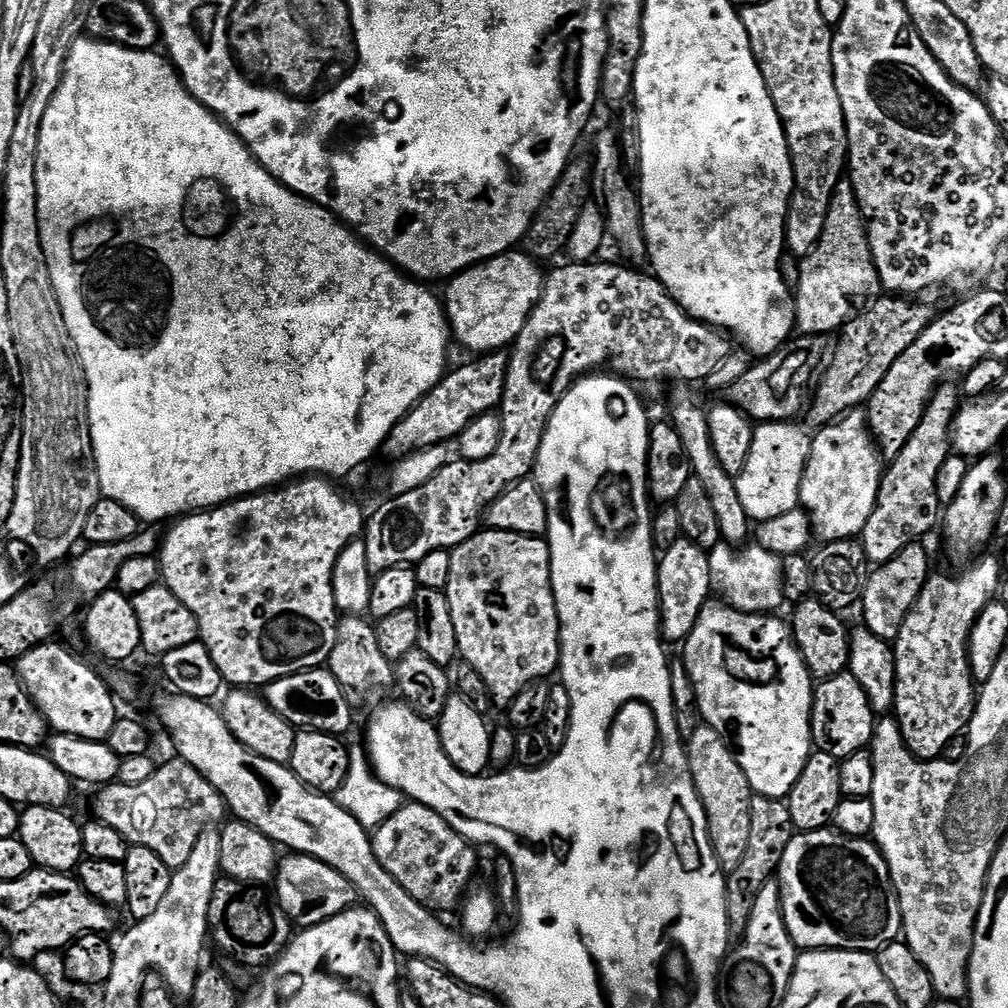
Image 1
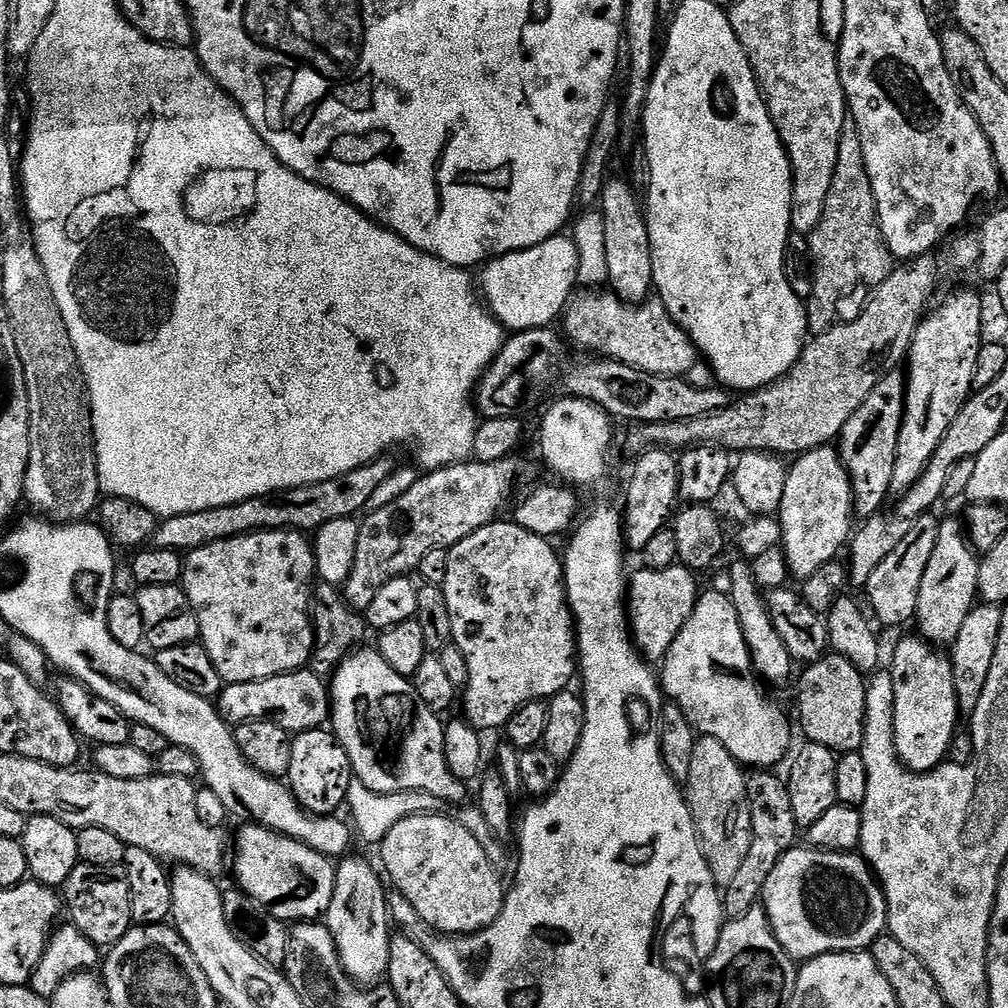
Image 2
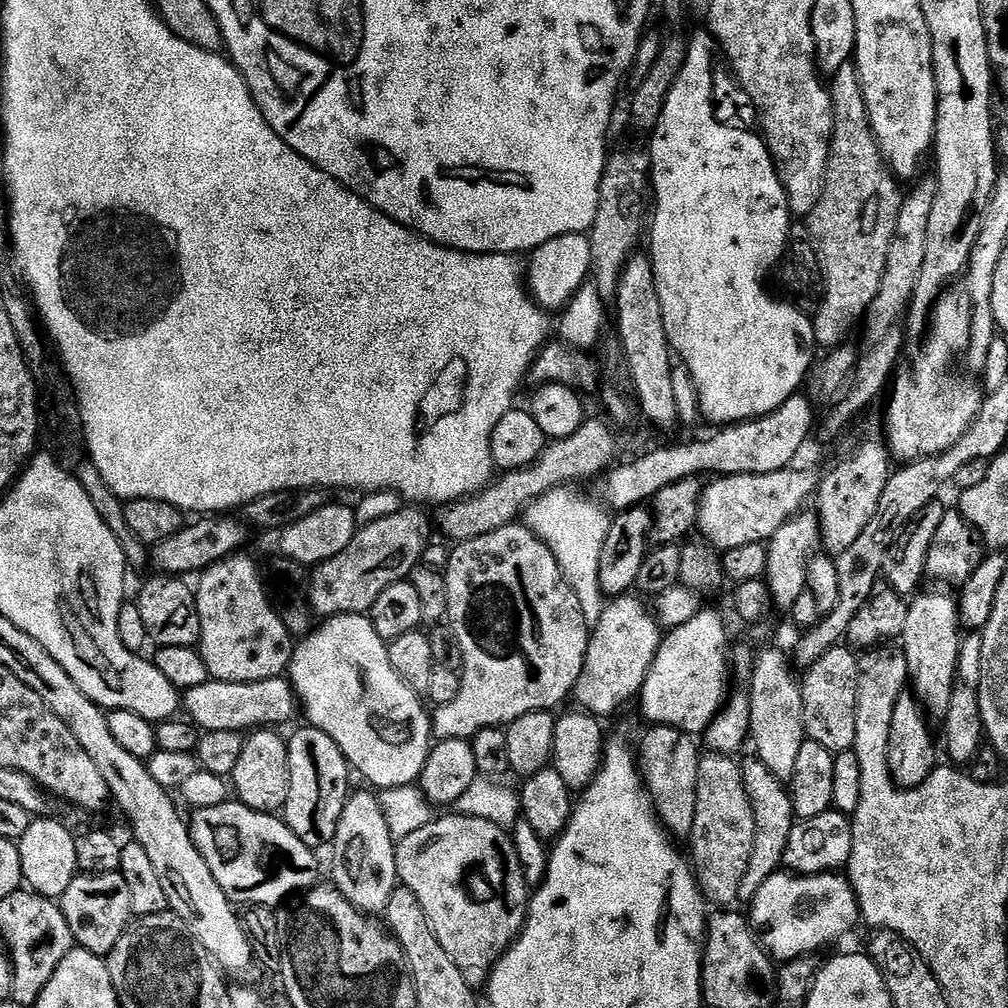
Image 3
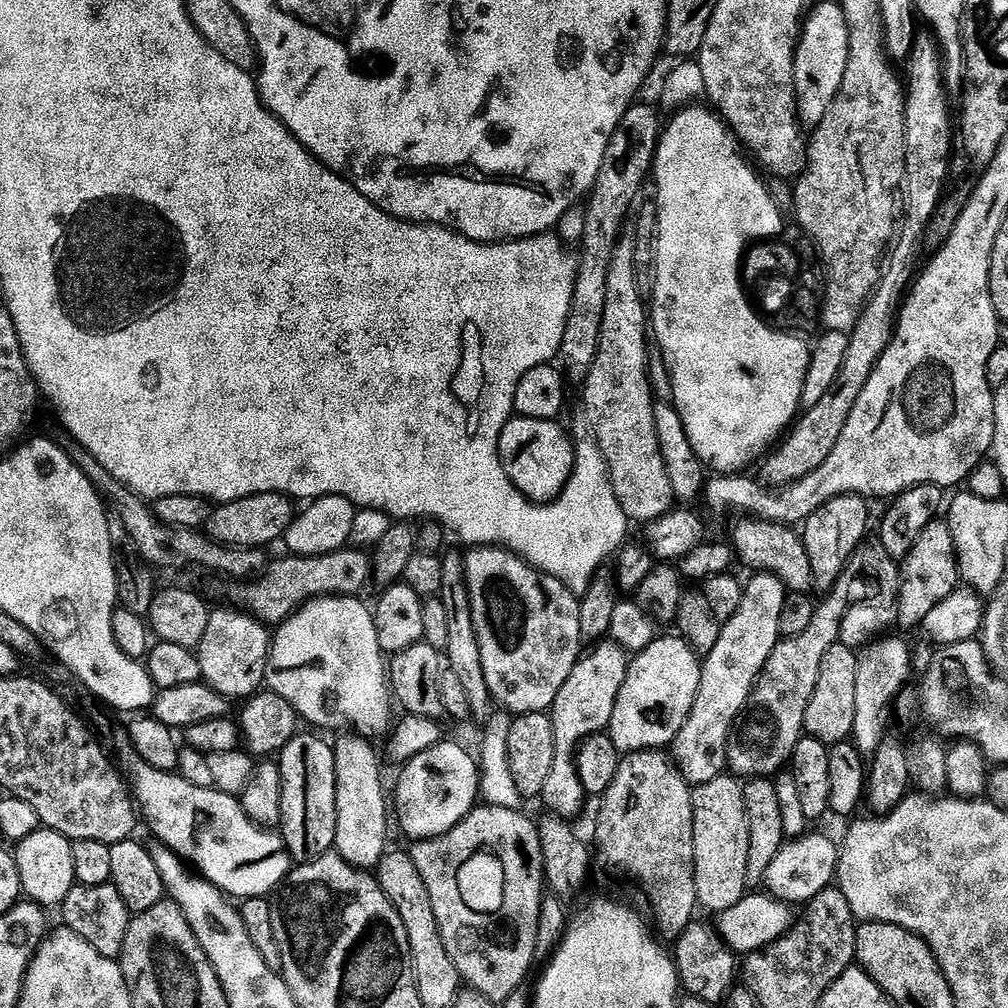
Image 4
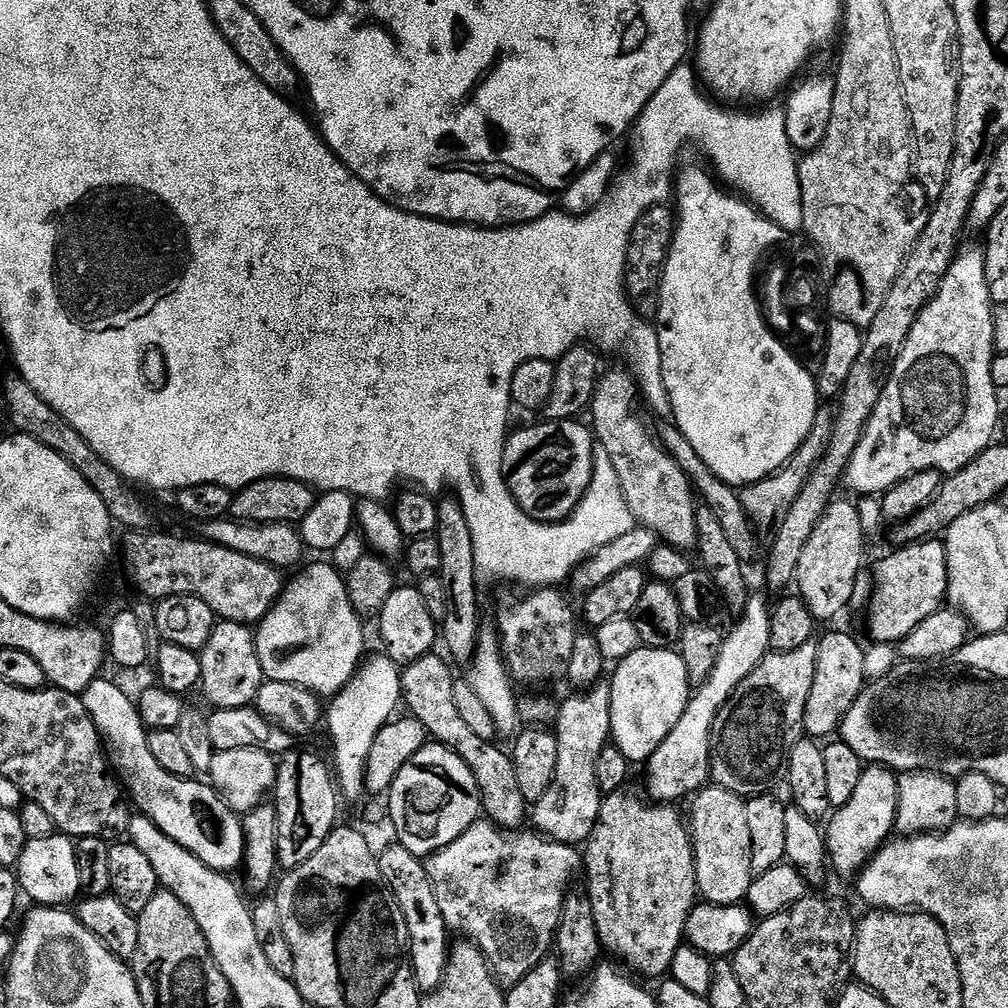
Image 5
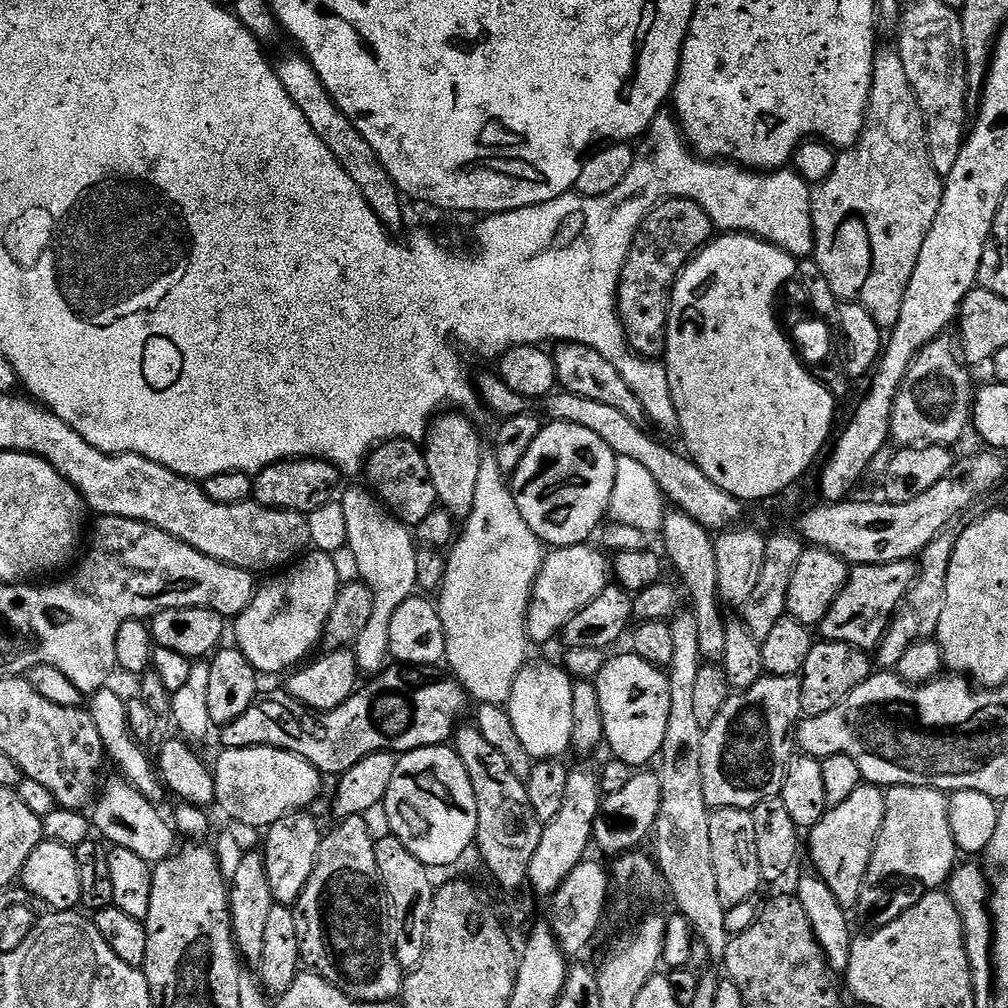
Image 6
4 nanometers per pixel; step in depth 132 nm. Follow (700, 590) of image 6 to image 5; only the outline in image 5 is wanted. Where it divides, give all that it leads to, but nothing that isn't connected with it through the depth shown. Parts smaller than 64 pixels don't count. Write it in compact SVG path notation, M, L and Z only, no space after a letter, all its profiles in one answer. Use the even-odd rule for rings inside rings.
M605 371L601 375L596 381L596 393L590 401L590 428L595 443L610 454L622 494L633 512L635 523L650 529L671 548L695 549L697 503L694 501L694 489L678 462L670 458L670 454L653 433L652 436L648 433L643 418L636 413L636 400L638 385L631 371Z

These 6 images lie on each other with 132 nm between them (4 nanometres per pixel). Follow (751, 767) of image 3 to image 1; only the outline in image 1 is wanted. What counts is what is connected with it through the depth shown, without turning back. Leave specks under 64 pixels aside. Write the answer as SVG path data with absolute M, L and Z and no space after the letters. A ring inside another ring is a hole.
M753 795L750 802L750 846L746 846L742 862L738 862L738 866L730 869L726 876L726 922L729 937L733 941L739 942L746 934L750 910L754 910L758 890L762 890L762 886L766 886L766 882L777 875L782 854L786 854L786 846L790 846L795 832L796 827L784 800Z

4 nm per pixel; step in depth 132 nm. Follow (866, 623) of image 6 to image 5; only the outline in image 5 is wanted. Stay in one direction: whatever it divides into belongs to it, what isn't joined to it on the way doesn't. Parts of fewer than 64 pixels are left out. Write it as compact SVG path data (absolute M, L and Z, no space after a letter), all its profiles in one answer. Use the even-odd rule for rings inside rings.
M929 538L927 540L915 540L912 544L905 544L897 547L896 552L892 552L877 568L874 568L874 583L872 585L872 598L868 601L866 615L868 615L868 632L872 635L871 639L878 644L899 645L902 638L906 638L906 634L910 634L910 630L914 630L914 626L918 626L918 622L924 622L930 614L934 614L945 603L948 594L948 559L946 558L946 550L944 549L943 539Z

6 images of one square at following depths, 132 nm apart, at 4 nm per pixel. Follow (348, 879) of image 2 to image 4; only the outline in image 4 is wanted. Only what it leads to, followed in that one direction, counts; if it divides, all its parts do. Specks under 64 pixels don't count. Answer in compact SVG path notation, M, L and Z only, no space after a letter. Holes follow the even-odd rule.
M344 736L335 741L336 754L336 855L351 868L376 870L388 840L388 800L380 777L380 760L365 739Z

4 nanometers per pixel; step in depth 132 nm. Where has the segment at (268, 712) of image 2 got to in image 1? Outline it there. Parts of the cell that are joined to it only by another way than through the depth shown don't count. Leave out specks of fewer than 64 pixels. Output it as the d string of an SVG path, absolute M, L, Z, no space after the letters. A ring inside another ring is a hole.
M312 668L309 672L295 672L286 678L263 685L262 695L268 705L286 722L298 730L329 732L332 736L343 737L344 731L352 724L353 705L349 704L342 686L324 668Z

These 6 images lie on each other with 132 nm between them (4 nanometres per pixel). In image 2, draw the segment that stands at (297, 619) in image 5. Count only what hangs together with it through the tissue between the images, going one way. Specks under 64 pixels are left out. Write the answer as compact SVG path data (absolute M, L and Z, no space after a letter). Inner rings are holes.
M357 650L340 663L330 680L332 715L330 728L336 741L346 750L355 779L364 781L375 792L424 792L437 802L463 805L468 792L465 781L456 777L446 762L444 729L441 717L431 712L412 689L411 679L386 666L379 651Z

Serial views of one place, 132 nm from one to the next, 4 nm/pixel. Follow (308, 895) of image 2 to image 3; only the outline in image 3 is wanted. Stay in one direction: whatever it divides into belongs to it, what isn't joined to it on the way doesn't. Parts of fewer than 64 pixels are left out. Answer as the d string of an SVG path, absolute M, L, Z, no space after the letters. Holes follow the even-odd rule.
M239 802L198 808L191 815L190 831L194 846L198 850L198 854L202 854L202 858L206 858L206 866L210 866L210 874L214 874L214 882L218 882L218 886L222 886L222 890L233 905L279 906L293 894L315 888L321 879L320 860L316 857L319 855L313 848L306 846L306 842L302 842L302 838L294 835L279 815L255 812Z

